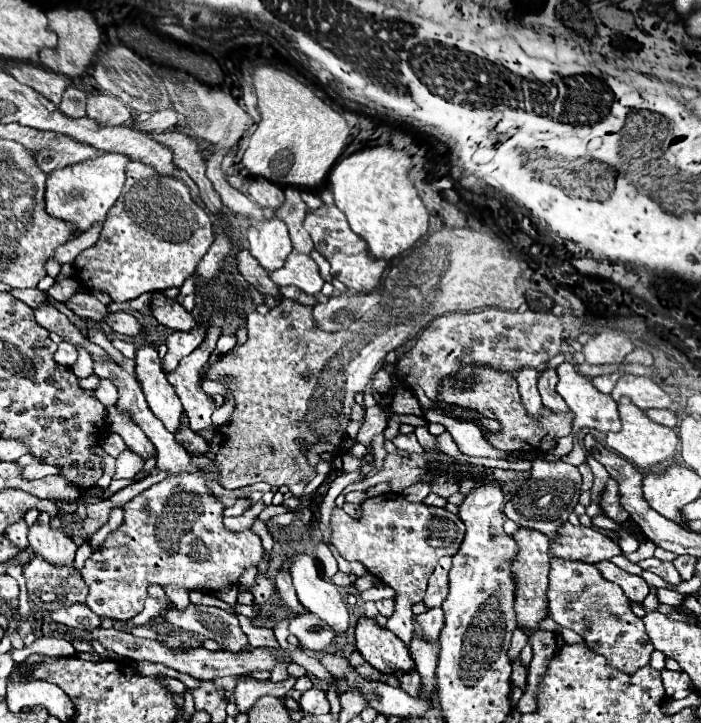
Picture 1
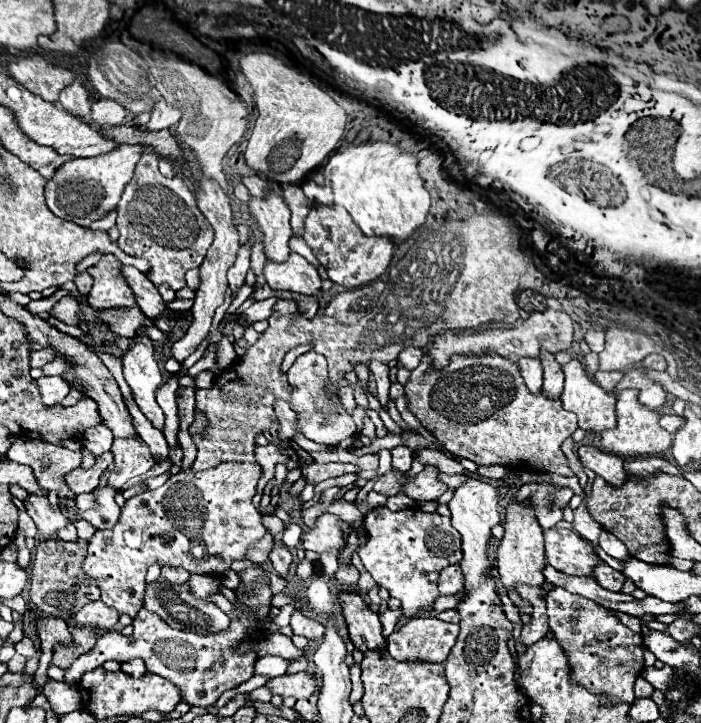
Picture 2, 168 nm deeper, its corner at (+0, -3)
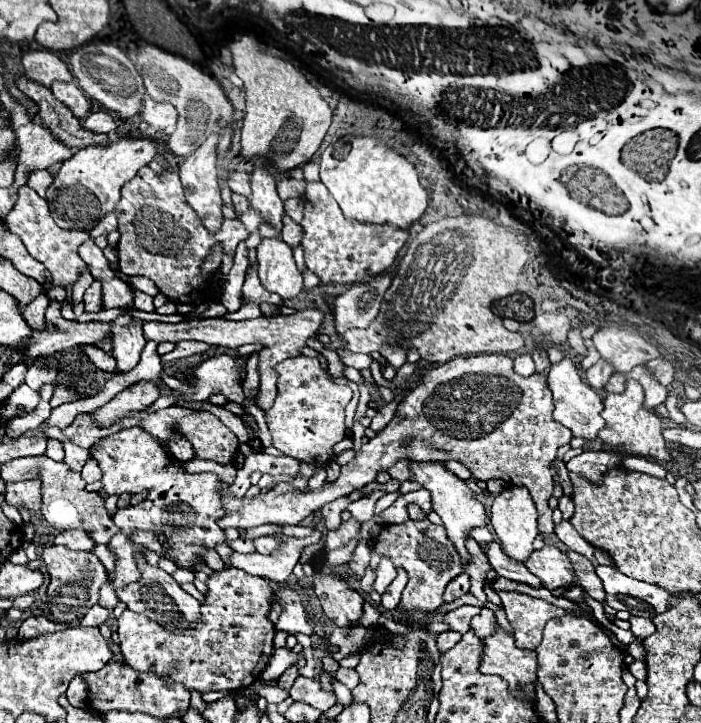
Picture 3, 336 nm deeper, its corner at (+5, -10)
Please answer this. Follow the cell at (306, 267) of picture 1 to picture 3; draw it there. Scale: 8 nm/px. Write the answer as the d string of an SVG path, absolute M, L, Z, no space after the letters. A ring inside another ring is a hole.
M263 238L257 246L257 274L261 284L283 300L303 290L303 274L297 270L291 248L281 238Z

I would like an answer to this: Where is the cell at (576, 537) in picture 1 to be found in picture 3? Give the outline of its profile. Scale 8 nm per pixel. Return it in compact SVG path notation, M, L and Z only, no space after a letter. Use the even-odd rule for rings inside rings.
M543 546L541 550L535 550L531 558L525 562L525 566L541 578L545 588L555 590L567 584L575 582L573 564L565 552L561 552L557 546Z

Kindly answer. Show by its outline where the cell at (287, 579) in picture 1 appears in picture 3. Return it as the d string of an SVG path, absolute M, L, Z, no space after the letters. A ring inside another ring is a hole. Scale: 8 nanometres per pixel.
M263 536L263 538L255 538L255 548L259 554L271 554L277 550L277 540L273 536Z

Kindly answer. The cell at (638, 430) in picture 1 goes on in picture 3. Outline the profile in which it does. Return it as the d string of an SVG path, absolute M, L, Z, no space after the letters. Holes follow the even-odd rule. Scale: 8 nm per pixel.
M629 380L625 386L625 392L621 392L621 394L607 394L603 404L605 404L603 418L605 418L607 426L599 432L599 438L605 444L609 444L615 450L621 450L623 454L643 456L643 458L649 458L655 462L671 460L671 454L661 436L661 430L663 430L661 418L655 412L643 408L643 390L637 382Z

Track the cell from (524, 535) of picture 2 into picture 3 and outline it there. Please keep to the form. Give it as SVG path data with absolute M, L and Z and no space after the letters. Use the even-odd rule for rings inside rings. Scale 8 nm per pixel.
M511 486L511 488L503 490L493 500L489 516L491 516L491 524L495 528L495 534L501 540L501 550L517 562L527 562L531 552L533 552L533 540L539 534L539 530L537 530L537 510L535 510L535 502L533 502L529 490L525 490L523 486Z

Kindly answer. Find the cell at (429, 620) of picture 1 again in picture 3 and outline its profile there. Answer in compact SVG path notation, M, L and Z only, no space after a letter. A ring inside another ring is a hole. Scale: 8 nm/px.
M461 606L457 610L447 612L443 622L447 622L451 626L451 630L455 630L459 634L465 634L465 630L469 630L469 622L475 614L479 614L477 606Z

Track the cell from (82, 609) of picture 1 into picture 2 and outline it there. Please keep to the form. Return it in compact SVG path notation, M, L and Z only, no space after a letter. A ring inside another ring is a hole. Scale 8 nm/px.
M94 601L82 607L74 615L74 621L78 625L94 625L100 631L108 631L118 623L118 611L114 611L112 607L106 607L102 601Z

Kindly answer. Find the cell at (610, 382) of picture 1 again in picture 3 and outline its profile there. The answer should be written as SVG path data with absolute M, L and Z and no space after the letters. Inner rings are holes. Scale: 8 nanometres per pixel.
M599 360L595 366L591 366L591 368L587 370L587 382L589 382L589 386L593 386L595 390L603 390L605 384L609 382L611 374L613 374L613 368L611 368L605 360Z

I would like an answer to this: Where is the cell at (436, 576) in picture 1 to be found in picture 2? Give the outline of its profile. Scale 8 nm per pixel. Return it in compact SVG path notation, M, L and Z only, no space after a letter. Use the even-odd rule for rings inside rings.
M450 565L440 573L438 589L440 589L440 595L456 595L464 589L464 579L462 579L460 565Z

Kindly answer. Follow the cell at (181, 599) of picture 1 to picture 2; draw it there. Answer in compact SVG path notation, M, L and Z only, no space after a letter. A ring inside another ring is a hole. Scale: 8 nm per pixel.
M162 567L162 577L170 583L184 583L190 579L190 573L188 571L182 571L182 569L172 569L172 567Z

